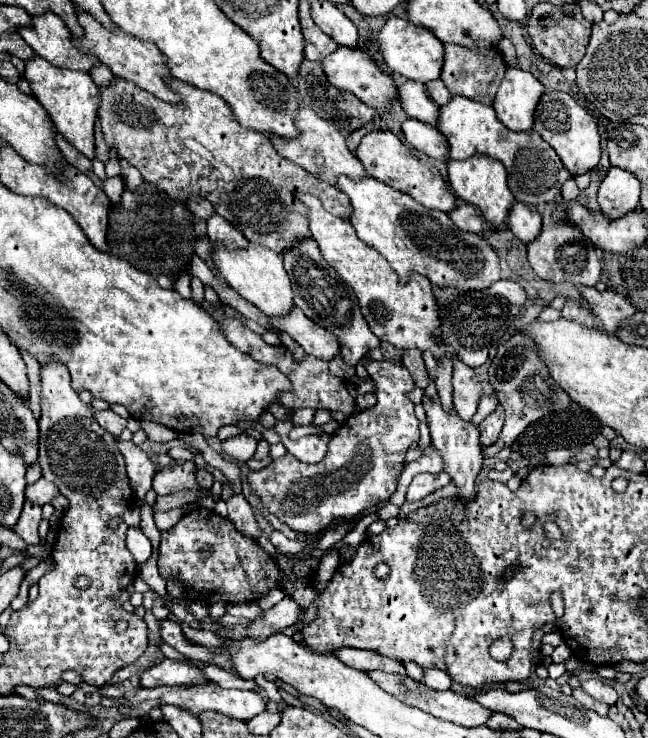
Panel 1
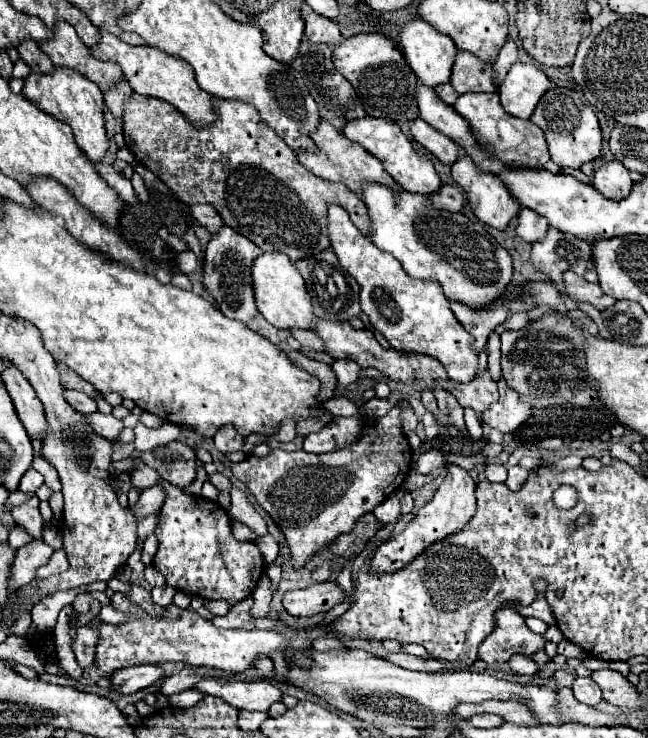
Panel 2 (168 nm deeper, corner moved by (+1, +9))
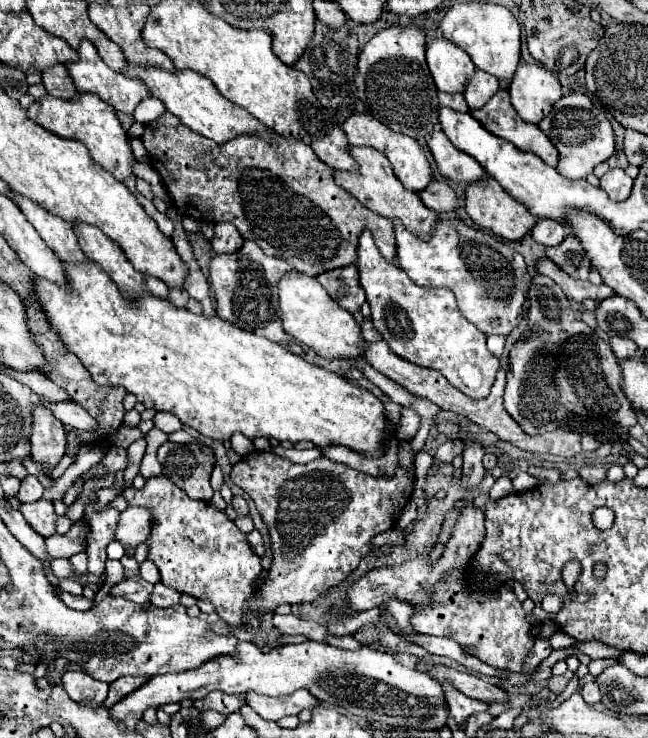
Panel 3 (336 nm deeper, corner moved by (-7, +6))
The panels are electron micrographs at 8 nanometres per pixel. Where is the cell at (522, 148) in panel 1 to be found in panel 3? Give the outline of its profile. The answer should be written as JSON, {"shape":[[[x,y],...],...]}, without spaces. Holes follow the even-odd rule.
{"shape":[[[499,90],[483,108],[471,110],[471,114],[491,134],[513,142],[519,150],[529,150],[537,154],[549,166],[557,166],[557,148],[549,142],[549,138],[539,130],[537,124],[527,124],[519,118],[515,108],[511,106],[507,90]]]}

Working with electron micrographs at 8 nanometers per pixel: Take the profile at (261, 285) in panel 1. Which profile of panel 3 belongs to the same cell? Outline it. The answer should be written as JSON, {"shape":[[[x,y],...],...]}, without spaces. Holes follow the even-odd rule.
{"shape":[[[289,272],[279,282],[279,304],[281,304],[281,318],[283,330],[291,334],[301,344],[313,348],[321,358],[345,358],[357,360],[363,358],[367,342],[361,336],[361,326],[355,322],[353,314],[343,310],[317,282],[317,278]]]}

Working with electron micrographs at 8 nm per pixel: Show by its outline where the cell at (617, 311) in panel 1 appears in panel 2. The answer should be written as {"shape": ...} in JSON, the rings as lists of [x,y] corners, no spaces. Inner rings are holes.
{"shape":[[[567,271],[563,275],[565,279],[565,285],[567,285],[567,295],[575,301],[587,301],[591,305],[595,305],[599,311],[605,311],[607,307],[613,307],[615,305],[615,299],[605,295],[599,287],[599,283],[589,283],[585,281],[585,277],[579,277],[571,271]]]}

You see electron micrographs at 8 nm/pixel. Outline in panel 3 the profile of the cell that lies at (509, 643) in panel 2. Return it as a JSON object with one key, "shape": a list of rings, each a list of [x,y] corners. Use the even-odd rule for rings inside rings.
{"shape":[[[475,506],[461,508],[461,516],[455,524],[445,554],[435,566],[429,564],[427,556],[421,556],[409,560],[403,566],[373,570],[349,588],[347,608],[361,612],[383,606],[387,598],[411,602],[411,606],[419,606],[419,612],[415,612],[415,616],[411,618],[411,628],[415,632],[453,638],[467,654],[477,656],[481,662],[501,670],[521,672],[523,660],[533,648],[533,638],[529,636],[531,626],[525,620],[525,610],[521,602],[507,584],[503,584],[495,592],[481,592],[473,590],[467,582],[467,574],[463,574],[463,570],[471,566],[471,558],[477,554],[483,538],[483,512]],[[423,606],[437,606],[437,612],[423,612]]]}

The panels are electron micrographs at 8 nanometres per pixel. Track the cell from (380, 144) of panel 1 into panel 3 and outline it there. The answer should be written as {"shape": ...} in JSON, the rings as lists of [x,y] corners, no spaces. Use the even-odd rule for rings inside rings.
{"shape":[[[353,114],[353,116],[349,116],[343,122],[343,132],[347,134],[351,146],[371,146],[371,148],[383,152],[389,158],[389,162],[391,162],[391,166],[395,170],[395,176],[401,180],[401,184],[405,188],[409,188],[413,192],[421,192],[433,180],[433,172],[431,172],[427,154],[421,150],[417,140],[407,138],[405,134],[397,134],[397,132],[389,130],[385,124],[379,124],[373,116],[369,116],[369,114]]]}

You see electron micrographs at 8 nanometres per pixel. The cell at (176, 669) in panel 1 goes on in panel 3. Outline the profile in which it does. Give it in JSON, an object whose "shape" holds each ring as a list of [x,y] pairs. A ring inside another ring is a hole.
{"shape":[[[123,676],[119,680],[115,680],[113,684],[109,684],[109,694],[105,698],[105,706],[111,708],[113,704],[119,702],[119,698],[131,694],[133,690],[137,690],[139,686],[143,686],[147,682],[147,676]]]}

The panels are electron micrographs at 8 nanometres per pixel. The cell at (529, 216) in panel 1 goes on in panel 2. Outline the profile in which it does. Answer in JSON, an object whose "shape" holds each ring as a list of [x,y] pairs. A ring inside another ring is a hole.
{"shape":[[[521,207],[519,215],[517,215],[517,235],[529,243],[535,243],[535,241],[541,241],[547,233],[547,219],[541,217],[539,213],[535,213],[533,209],[527,209],[527,207]]]}

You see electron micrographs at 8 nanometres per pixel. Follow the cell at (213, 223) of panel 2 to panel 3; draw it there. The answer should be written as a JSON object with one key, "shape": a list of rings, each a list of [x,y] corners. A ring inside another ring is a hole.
{"shape":[[[229,222],[215,224],[215,236],[211,240],[211,246],[217,254],[233,254],[235,250],[239,250],[239,246],[243,246],[243,236]]]}

